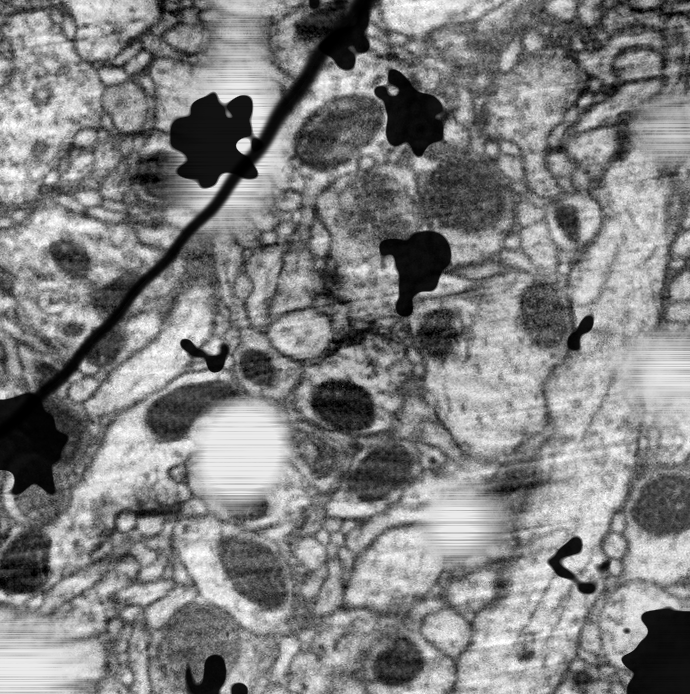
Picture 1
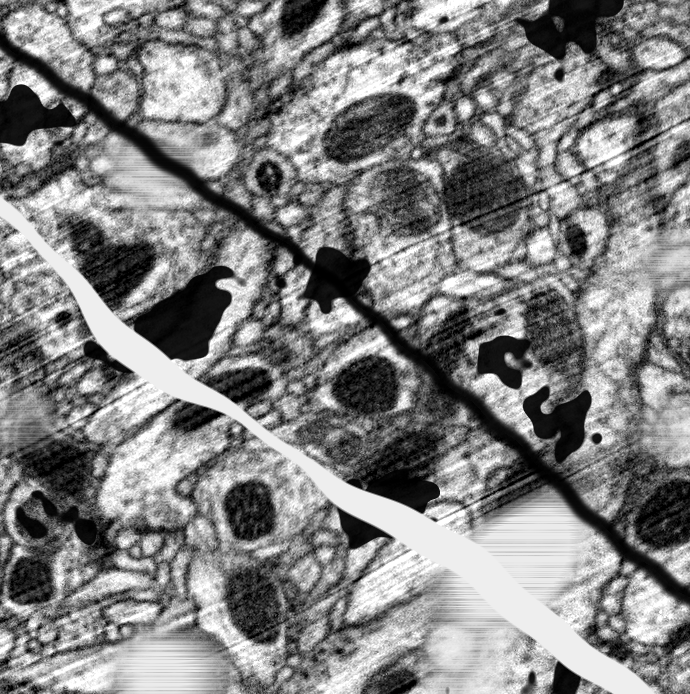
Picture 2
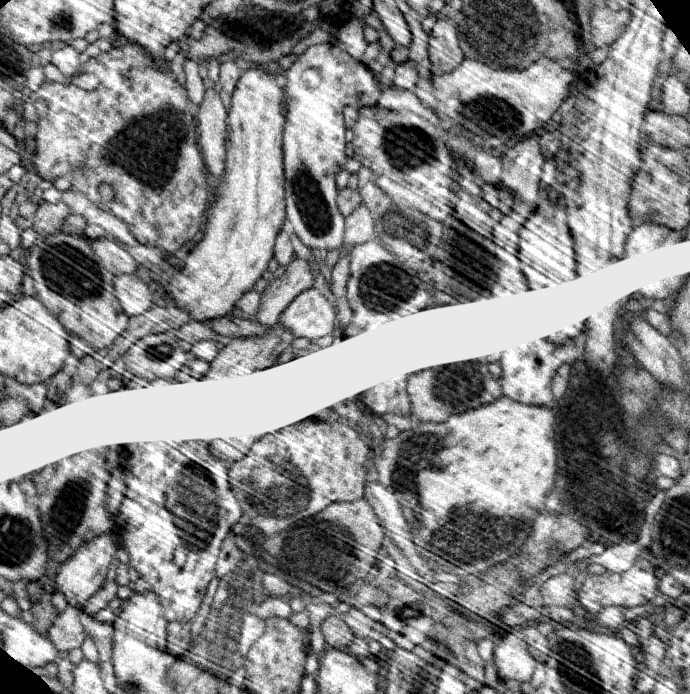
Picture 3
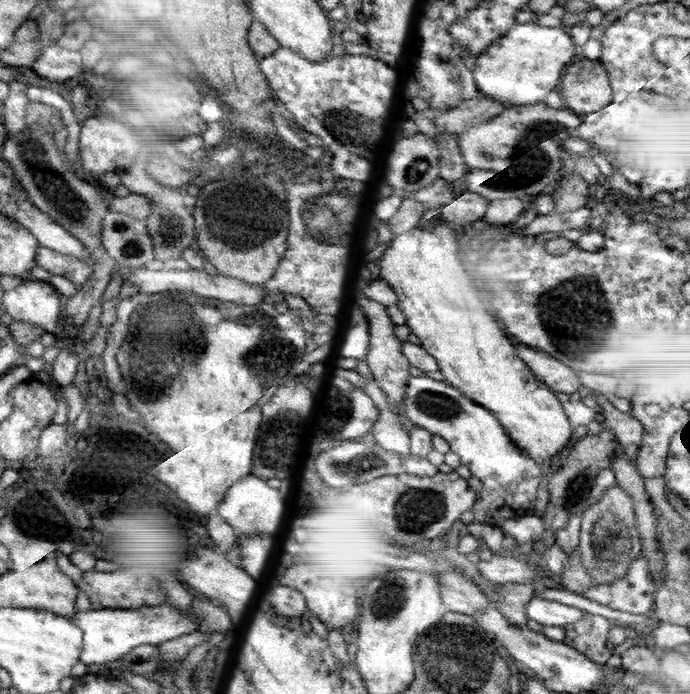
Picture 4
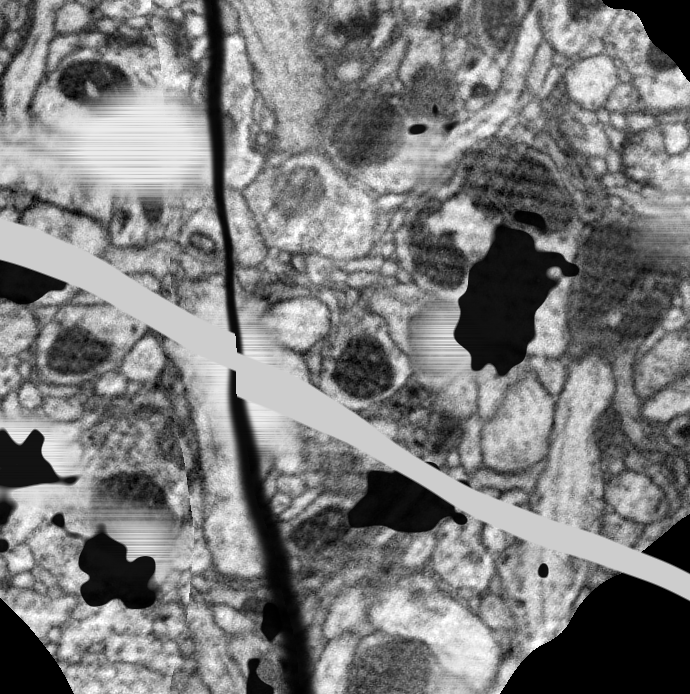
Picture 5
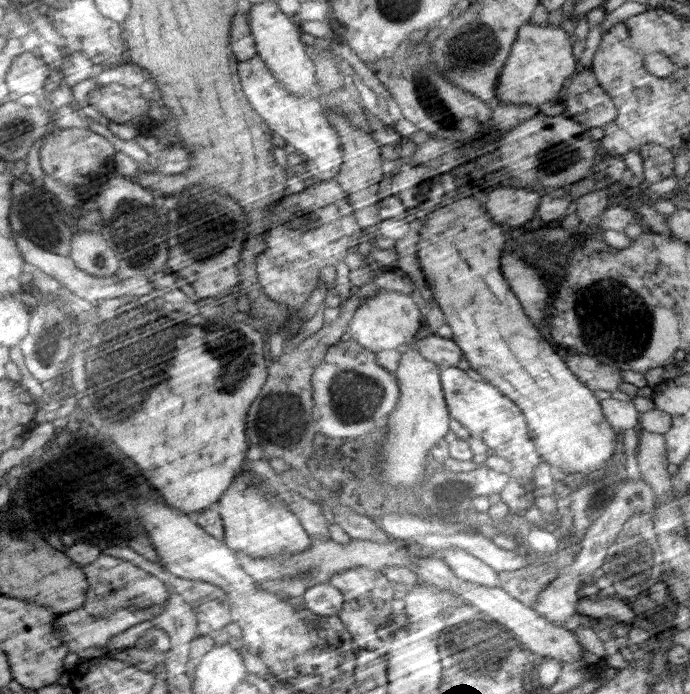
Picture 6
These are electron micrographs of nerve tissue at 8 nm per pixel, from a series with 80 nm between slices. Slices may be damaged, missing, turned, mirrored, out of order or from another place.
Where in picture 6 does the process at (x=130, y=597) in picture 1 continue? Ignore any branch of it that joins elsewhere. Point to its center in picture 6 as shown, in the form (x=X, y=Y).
(x=614, y=608)

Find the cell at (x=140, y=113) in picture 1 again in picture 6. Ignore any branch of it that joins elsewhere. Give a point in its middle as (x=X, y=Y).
(x=585, y=103)

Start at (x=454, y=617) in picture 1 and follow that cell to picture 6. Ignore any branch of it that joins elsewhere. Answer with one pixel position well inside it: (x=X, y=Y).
(x=217, y=673)

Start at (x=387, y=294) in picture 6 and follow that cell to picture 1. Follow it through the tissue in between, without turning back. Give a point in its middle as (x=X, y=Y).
(x=306, y=334)

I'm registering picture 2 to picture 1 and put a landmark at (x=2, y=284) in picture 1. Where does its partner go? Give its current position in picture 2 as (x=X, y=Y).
(x=0, y=269)

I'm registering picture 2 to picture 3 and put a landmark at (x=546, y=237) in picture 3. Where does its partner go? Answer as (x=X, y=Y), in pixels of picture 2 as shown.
(x=390, y=574)

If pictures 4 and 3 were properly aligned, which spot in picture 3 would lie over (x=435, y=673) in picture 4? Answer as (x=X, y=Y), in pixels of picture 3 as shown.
(x=524, y=38)

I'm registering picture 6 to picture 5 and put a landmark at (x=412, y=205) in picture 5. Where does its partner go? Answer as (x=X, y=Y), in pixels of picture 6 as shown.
(x=223, y=308)

